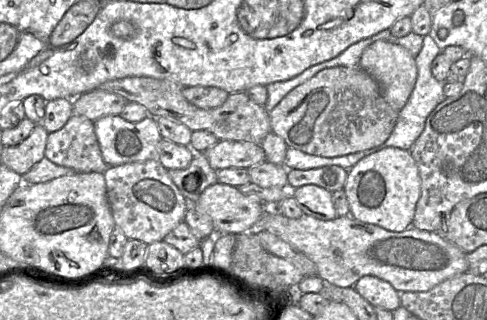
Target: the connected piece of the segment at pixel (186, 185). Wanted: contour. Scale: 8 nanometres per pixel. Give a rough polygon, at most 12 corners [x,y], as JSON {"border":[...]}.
{"border":[[204,153],[168,173],[189,203],[218,182]]}

